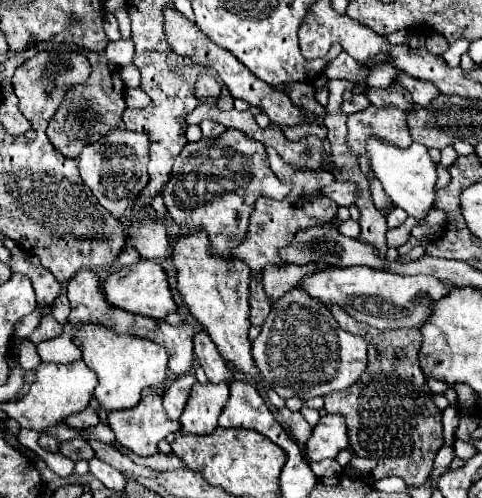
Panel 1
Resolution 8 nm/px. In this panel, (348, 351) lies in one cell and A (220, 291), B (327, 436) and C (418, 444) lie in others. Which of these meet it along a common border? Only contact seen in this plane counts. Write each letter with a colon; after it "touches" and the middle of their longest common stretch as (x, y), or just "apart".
A: touches (253, 359)
B: apart
C: touches (365, 367)

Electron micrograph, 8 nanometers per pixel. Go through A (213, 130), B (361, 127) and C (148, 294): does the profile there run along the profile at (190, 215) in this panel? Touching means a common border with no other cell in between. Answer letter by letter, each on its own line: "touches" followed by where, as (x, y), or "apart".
A: touches (215, 137)
B: apart
C: apart

